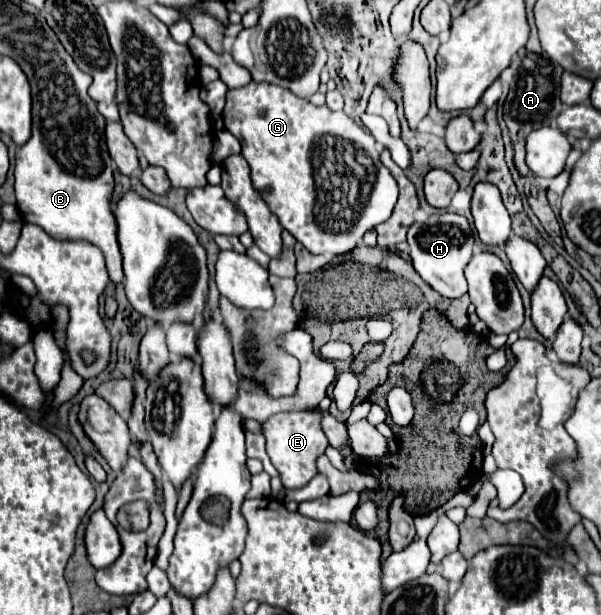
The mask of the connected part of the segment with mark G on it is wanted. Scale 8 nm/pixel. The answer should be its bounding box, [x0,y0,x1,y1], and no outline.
[222,82,398,258]

